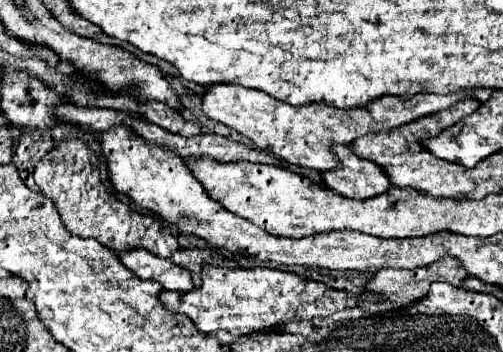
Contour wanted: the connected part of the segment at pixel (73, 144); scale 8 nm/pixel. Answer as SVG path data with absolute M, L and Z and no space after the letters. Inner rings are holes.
M64 140L52 152L48 152L34 170L34 182L38 184L40 192L54 202L66 230L76 234L76 236L96 238L100 244L104 244L106 248L110 248L114 252L144 248L144 250L160 256L160 258L170 258L172 252L178 250L178 240L172 236L169 227L162 225L152 215L132 210L106 192L106 188L104 188L104 184L100 182L100 176L98 176L98 158L82 140Z

